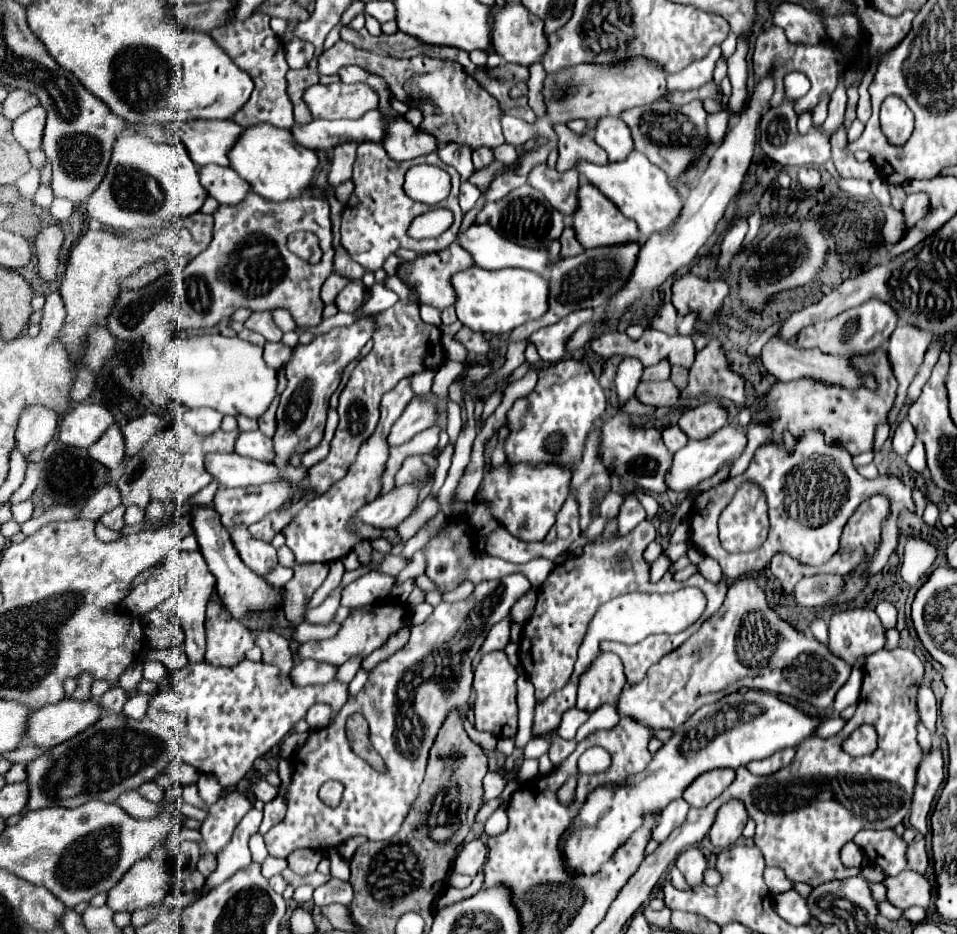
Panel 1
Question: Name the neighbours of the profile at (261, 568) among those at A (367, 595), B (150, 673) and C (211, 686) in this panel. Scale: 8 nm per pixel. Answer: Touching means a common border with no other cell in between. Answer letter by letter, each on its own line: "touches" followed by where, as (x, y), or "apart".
A: apart
B: apart
C: apart

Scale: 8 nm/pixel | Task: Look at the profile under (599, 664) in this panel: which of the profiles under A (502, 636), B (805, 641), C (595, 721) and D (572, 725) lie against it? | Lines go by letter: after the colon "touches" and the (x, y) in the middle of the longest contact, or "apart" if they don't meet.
A: apart
B: touches (622, 691)
C: touches (602, 705)
D: touches (581, 709)

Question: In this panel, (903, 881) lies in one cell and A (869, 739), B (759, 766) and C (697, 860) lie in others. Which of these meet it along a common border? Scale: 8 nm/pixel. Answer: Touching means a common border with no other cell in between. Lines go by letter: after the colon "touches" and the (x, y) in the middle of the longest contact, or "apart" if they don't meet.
A: apart
B: apart
C: apart

